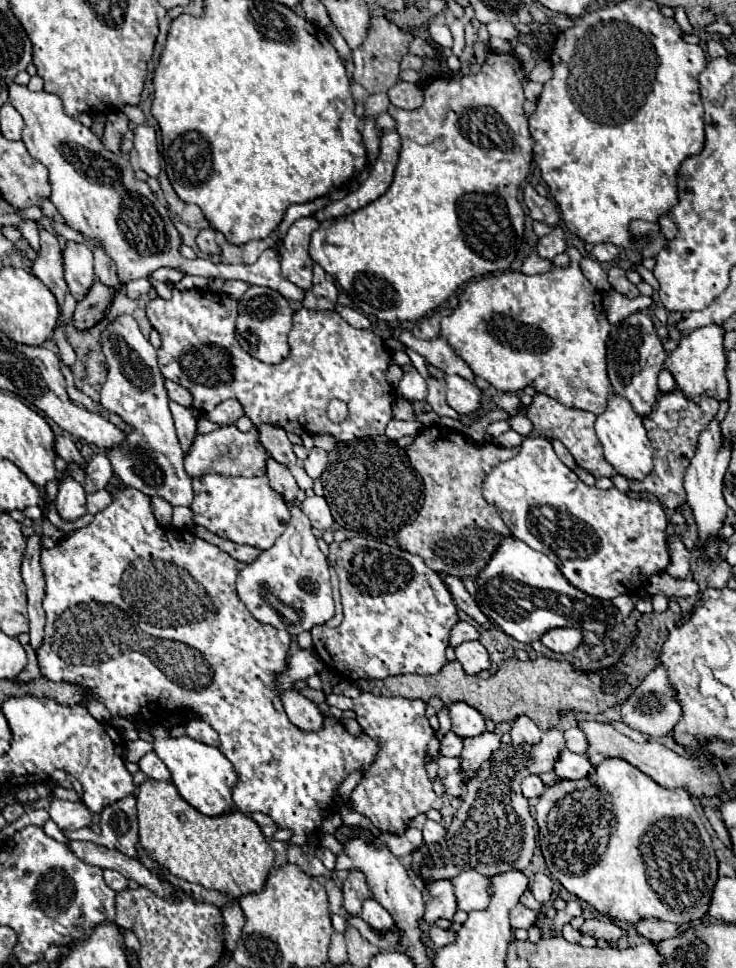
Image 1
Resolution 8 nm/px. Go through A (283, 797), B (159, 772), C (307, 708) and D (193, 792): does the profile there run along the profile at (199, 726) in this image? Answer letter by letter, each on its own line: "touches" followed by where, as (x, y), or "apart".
A: touches (212, 728)
B: apart
C: apart
D: touches (202, 742)

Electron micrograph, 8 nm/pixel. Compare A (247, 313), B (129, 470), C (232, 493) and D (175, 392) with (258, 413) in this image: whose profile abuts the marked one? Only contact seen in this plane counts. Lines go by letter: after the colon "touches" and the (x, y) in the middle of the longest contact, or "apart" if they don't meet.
A: touches (254, 355)
B: touches (158, 365)
C: apart
D: touches (182, 386)

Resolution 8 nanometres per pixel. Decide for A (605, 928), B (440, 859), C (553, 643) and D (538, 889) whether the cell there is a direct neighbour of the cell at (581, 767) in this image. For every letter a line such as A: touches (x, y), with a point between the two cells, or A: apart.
A: apart
B: touches (558, 759)
C: apart
D: apart

